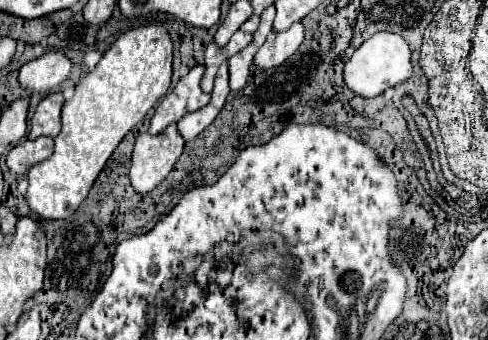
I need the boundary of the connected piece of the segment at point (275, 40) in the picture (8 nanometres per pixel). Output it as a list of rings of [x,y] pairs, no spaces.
[[[301,21],[291,25],[287,31],[271,33],[267,43],[257,51],[255,65],[259,65],[261,69],[279,67],[283,61],[287,61],[299,49],[303,39],[305,39],[305,27]]]

